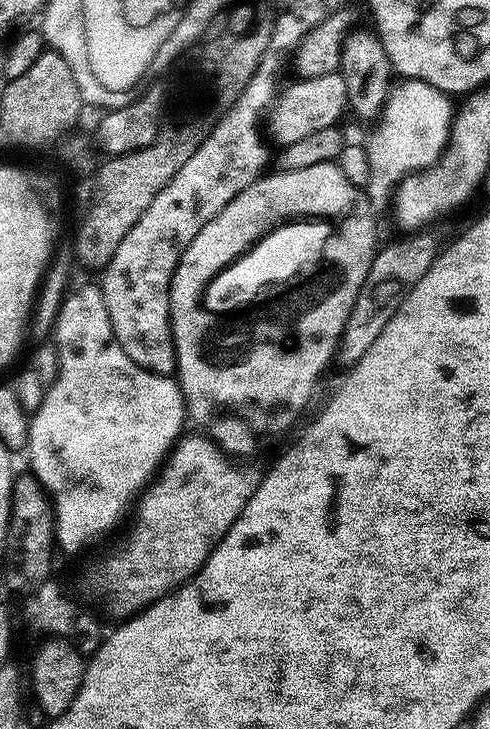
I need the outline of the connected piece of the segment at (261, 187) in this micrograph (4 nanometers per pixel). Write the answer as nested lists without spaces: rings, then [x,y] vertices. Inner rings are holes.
[[[339,163],[315,164],[314,166],[302,166],[302,170],[277,170],[269,171],[267,174],[254,181],[238,198],[231,200],[217,216],[210,218],[202,230],[190,242],[190,246],[182,254],[175,272],[172,273],[172,290],[168,294],[168,315],[172,325],[172,341],[176,347],[176,371],[178,383],[184,402],[186,405],[186,416],[200,428],[205,428],[207,435],[214,441],[216,447],[229,457],[252,456],[260,448],[260,439],[265,436],[272,440],[275,436],[280,436],[283,432],[288,432],[292,428],[292,423],[300,416],[300,411],[308,404],[308,399],[312,396],[312,391],[316,388],[316,379],[324,372],[324,367],[332,360],[332,355],[336,352],[336,344],[341,343],[344,328],[348,324],[348,319],[352,313],[352,307],[356,305],[358,294],[362,290],[362,282],[366,282],[366,274],[370,274],[370,266],[378,251],[376,244],[376,220],[377,213],[373,212],[372,204],[362,188],[350,182],[349,178],[340,169]],[[298,212],[318,212],[316,218],[330,220],[332,216],[338,216],[346,224],[342,224],[342,236],[338,242],[330,242],[330,256],[338,260],[344,270],[348,270],[348,304],[344,312],[308,312],[300,320],[296,320],[290,330],[278,330],[274,332],[274,344],[258,344],[254,352],[242,352],[232,376],[222,376],[218,374],[224,368],[214,368],[208,366],[196,352],[194,344],[196,338],[202,336],[204,326],[208,316],[200,310],[196,310],[196,298],[200,288],[204,286],[206,278],[218,268],[222,262],[234,262],[244,260],[246,256],[240,252],[242,246],[246,246],[256,234],[262,238],[262,242],[272,234],[272,228],[282,224],[282,218],[288,214],[298,214]]]

